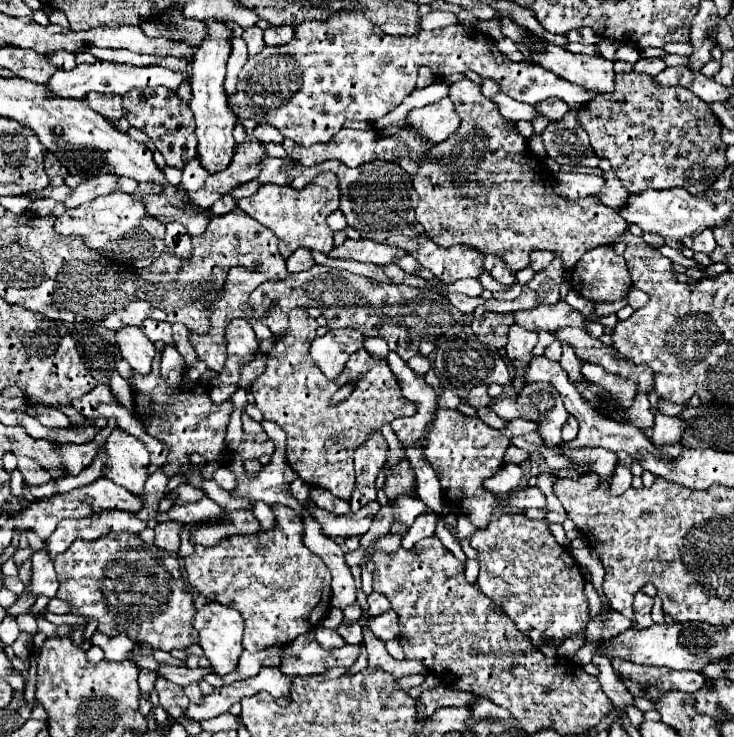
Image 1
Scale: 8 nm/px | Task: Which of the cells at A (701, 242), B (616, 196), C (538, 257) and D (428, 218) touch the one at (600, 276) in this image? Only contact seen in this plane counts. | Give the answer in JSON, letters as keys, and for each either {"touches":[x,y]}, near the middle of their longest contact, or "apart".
{"A":"apart","B":"apart","C":"apart","D":{"touches":[589,250]}}

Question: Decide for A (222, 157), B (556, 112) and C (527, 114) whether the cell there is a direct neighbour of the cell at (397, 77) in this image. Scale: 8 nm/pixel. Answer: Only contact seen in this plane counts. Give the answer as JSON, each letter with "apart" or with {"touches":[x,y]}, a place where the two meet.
{"A":{"touches":[232,111]},"B":{"touches":[555,96]},"C":{"touches":[517,100]}}

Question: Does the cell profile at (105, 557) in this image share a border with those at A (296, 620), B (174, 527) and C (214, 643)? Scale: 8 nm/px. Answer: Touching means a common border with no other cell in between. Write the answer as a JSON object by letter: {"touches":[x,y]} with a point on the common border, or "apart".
{"A":{"touches":[188,584]},"B":{"touches":[165,549]},"C":{"touches":[195,628]}}

